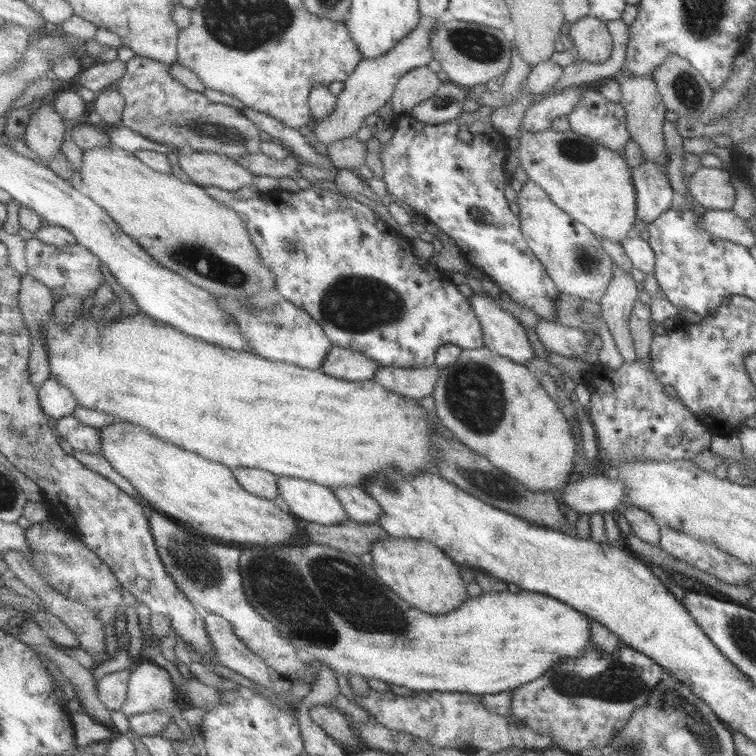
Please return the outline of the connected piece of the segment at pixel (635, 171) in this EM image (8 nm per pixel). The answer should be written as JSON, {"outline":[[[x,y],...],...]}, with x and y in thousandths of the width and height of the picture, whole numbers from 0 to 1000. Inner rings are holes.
{"outline":[[[853,210],[833,226],[841,253],[841,290],[860,298],[889,272],[892,251],[882,231],[882,214],[872,220]]]}

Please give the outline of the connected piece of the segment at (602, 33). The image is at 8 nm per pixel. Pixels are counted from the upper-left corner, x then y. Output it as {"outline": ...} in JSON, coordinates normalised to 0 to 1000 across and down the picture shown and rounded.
{"outline":[[[784,19],[755,32],[761,70],[776,85],[795,86],[808,77],[811,50],[803,32]]]}

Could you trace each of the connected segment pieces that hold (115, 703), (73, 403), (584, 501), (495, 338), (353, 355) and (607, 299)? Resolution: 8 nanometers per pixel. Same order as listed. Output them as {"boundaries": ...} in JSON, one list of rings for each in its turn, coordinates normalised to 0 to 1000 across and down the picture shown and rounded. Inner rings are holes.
{"boundaries":[[[[175,886],[144,890],[131,901],[134,926],[149,940],[160,940],[169,930]]],[[[71,499],[54,513],[54,530],[63,550],[75,556],[98,549],[106,537],[101,520]]],[[[791,627],[774,634],[754,636],[745,646],[743,667],[766,680],[820,676],[825,664],[827,646],[815,630]]],[[[627,388],[623,397],[634,422],[639,425],[643,458],[685,481],[694,483],[709,474],[698,437],[690,431],[688,422],[651,394]]],[[[443,458],[438,464],[425,489],[452,503],[492,503],[505,489],[503,479],[475,463]]],[[[812,352],[812,368],[792,401],[795,419],[804,430],[812,452],[827,479],[841,478],[841,452],[835,443],[832,421],[845,397],[844,381],[833,361]]]]}

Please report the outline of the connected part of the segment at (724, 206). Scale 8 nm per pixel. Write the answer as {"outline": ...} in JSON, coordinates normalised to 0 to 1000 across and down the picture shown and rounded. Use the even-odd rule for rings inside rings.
{"outline":[[[925,221],[909,238],[911,257],[934,276],[967,278],[974,265],[967,231],[955,222]]]}

